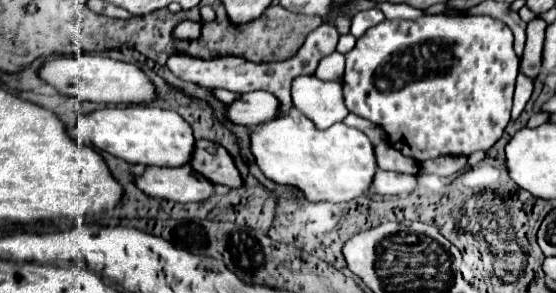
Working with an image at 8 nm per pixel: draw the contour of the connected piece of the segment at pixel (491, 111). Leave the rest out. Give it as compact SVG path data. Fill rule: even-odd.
M422 16L418 20L384 20L378 26L372 26L370 30L366 30L364 36L360 36L356 40L356 46L346 54L346 74L342 78L342 86L344 86L344 100L350 112L382 126L388 134L388 142L392 148L402 150L402 154L414 158L416 162L424 162L424 160L432 160L438 158L442 154L472 154L476 150L488 150L492 148L504 134L504 128L510 122L510 108L512 108L512 92L514 92L514 84L516 84L516 74L518 74L518 66L520 66L520 58L516 56L514 48L512 48L512 32L510 28L492 18L492 16L462 16L462 18L454 18L454 16Z

